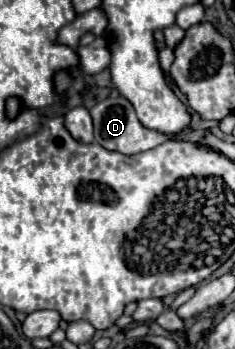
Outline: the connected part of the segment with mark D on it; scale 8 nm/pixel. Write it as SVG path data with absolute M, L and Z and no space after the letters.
M111 94L107 100L95 104L91 108L91 118L93 118L93 126L95 126L95 142L107 150L117 150L123 154L139 154L139 152L151 150L151 148L163 144L165 140L169 140L167 136L145 128L137 120L133 104L129 104L129 100L125 100L121 94Z

